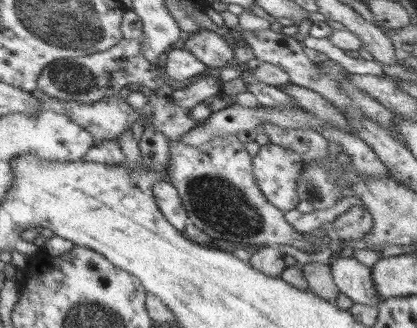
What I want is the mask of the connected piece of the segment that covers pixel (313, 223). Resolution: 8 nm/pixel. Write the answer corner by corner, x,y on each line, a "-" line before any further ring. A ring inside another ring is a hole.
345,196
329,209
315,209
310,213
302,213
295,208
291,211
284,211
284,218
297,233
315,234
324,224
333,223
338,215
353,206
366,208
358,197

